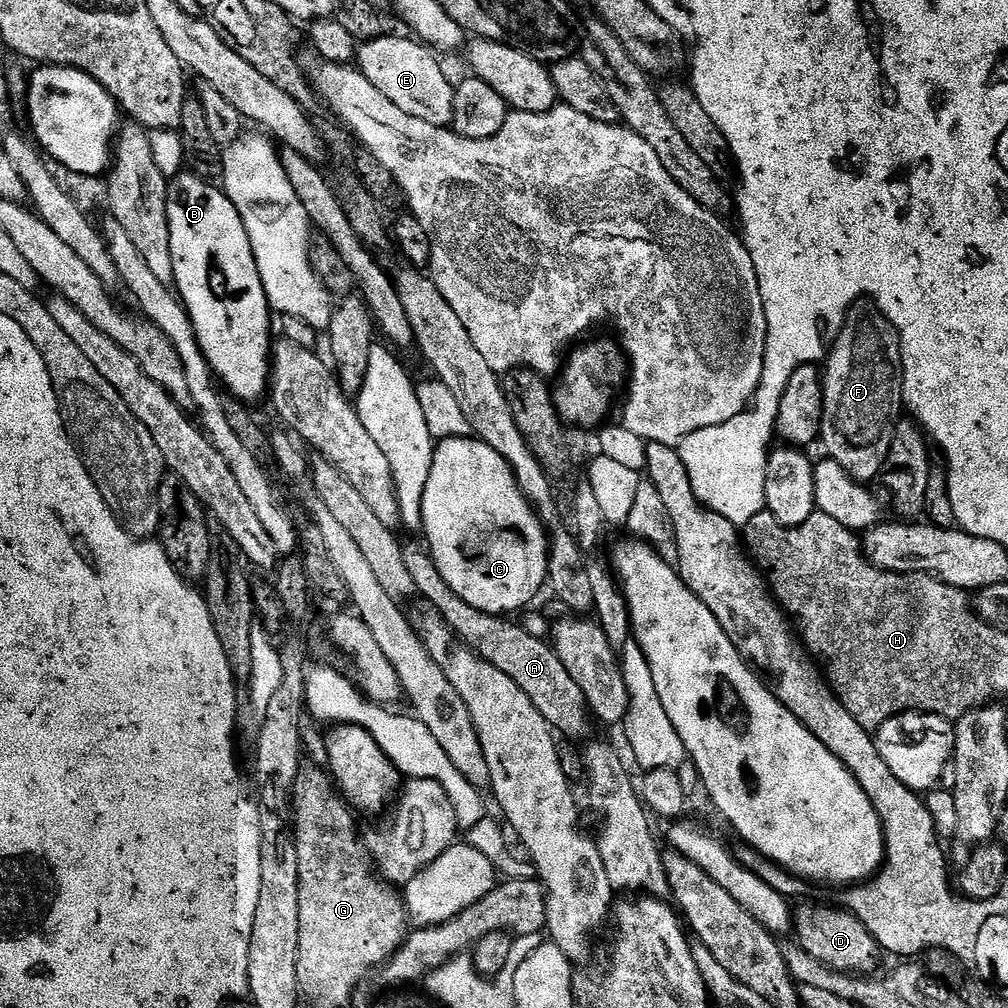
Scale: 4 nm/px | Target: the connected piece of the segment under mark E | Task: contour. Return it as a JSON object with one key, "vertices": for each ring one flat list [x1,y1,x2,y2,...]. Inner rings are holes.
{"vertices":[[385,34,376,40,365,40,359,45,355,63,360,73,398,110,406,110,414,118,422,118,422,122,430,122,439,128,448,128,452,123,452,107,454,106,454,84,448,81,444,68,439,64,437,53,415,38,403,40,400,36]]}

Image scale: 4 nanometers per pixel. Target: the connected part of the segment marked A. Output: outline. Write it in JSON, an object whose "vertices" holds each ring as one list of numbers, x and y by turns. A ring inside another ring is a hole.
{"vertices":[[405,543,402,549,406,570,410,570,416,592,425,600,422,600,423,603,436,609,438,615,451,626,461,644,468,645,486,662,490,662,490,666,498,666,502,674,508,675,530,698,530,702,534,703,555,733,572,740,584,737,590,730,585,695,578,682,570,678,570,670,562,666,562,658,558,658,551,643,547,639,539,640,522,625,515,624,512,621,515,619,495,616,470,606,470,602,462,602,462,598,458,598,458,594,446,586,446,578,438,574,438,566,433,562,429,549,423,543,420,544]]}

